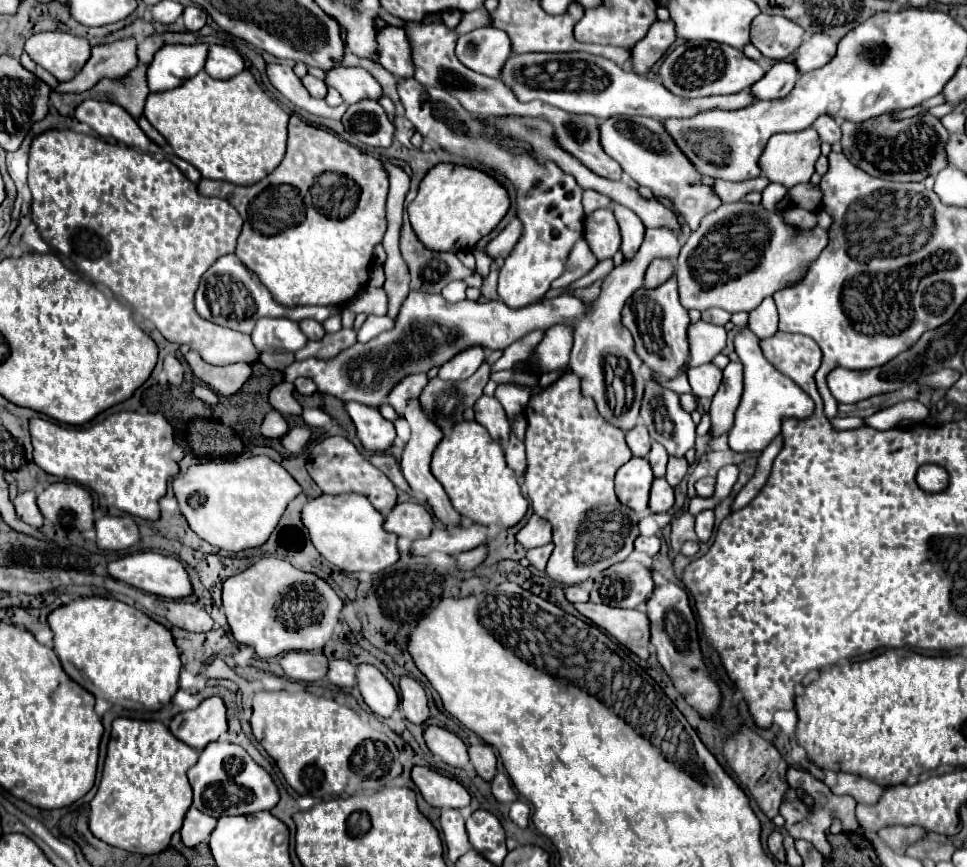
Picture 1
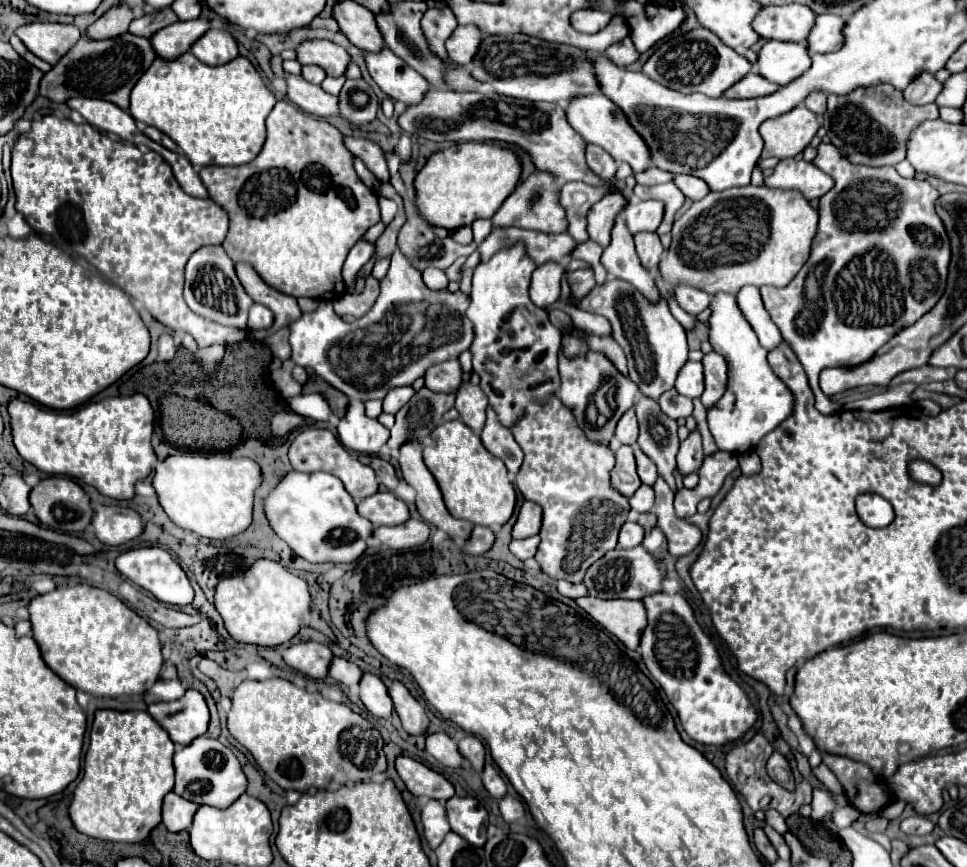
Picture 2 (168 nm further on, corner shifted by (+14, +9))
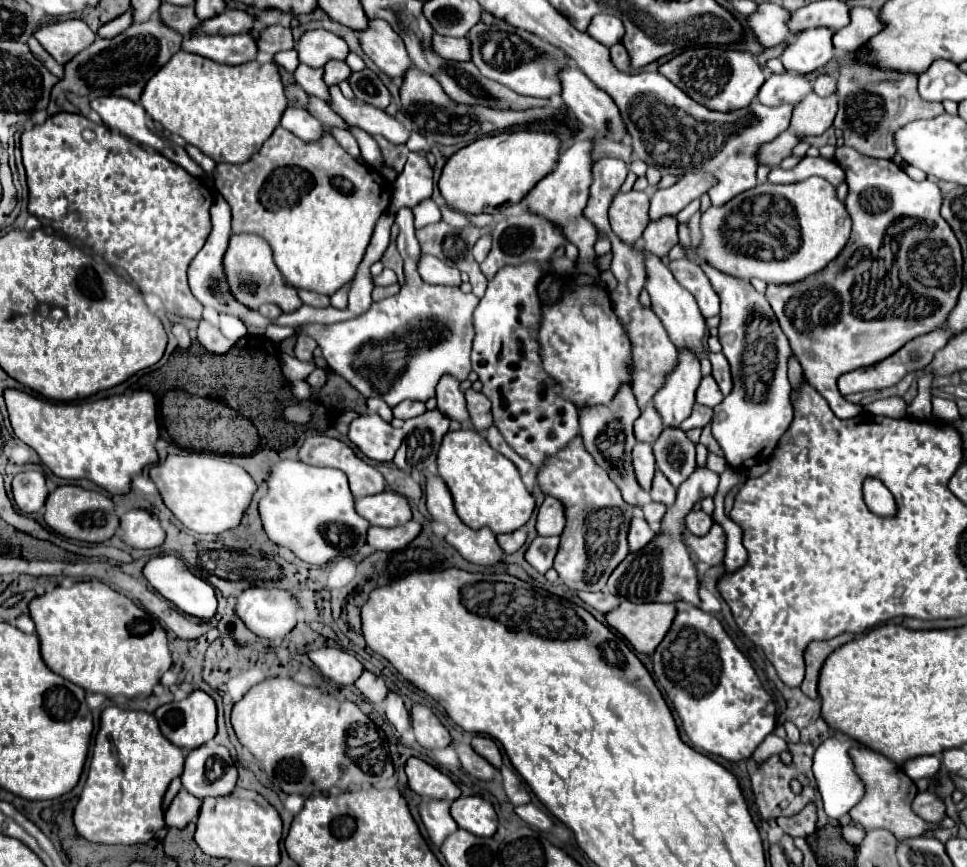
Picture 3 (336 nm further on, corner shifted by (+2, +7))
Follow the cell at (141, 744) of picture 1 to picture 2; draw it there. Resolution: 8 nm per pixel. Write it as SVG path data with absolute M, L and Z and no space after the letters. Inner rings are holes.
M98 710L90 730L90 748L84 756L84 776L74 790L72 804L68 808L74 828L90 838L106 842L142 842L148 838L152 828L160 824L162 796L174 788L174 768L172 768L174 742L168 732L152 718L148 712L118 712L118 710Z

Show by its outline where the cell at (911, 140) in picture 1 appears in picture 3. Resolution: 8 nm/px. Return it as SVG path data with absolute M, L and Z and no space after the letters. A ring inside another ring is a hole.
M850 54L840 60L838 76L838 114L834 126L844 132L844 144L870 158L894 158L894 134L908 122L936 118L944 114L938 102L924 102L918 96L916 74L888 74L856 62Z

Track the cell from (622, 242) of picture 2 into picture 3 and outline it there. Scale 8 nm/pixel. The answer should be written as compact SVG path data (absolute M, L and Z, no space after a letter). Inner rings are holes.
M642 250L642 254L646 254L646 286L644 288L650 294L654 314L658 314L658 318L662 320L662 324L664 324L670 340L676 344L676 348L690 348L700 356L706 322L704 322L704 316L698 310L696 300L692 298L692 294L688 290L684 290L676 282L676 278L668 270L668 266L664 266L658 256L650 254L648 250Z

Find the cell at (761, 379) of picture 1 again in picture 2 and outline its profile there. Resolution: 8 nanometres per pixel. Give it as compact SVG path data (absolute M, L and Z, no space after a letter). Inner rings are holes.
M718 292L712 296L710 304L710 344L714 352L722 354L728 364L728 388L724 396L706 412L708 428L716 440L716 446L730 454L746 454L756 448L756 444L772 432L786 416L792 412L792 392L778 382L774 376L764 350L758 342L756 332L740 312L736 304L736 296Z

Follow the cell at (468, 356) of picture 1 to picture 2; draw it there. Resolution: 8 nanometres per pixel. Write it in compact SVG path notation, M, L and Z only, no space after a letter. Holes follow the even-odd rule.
M446 360L442 364L434 364L424 374L426 388L432 392L454 394L462 382L462 370L458 360Z

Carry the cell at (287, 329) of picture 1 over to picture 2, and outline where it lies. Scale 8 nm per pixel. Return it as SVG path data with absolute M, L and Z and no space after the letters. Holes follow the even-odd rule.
M252 304L250 306L250 318L248 318L248 330L262 330L262 328L270 328L274 322L272 312L262 306L262 304Z

